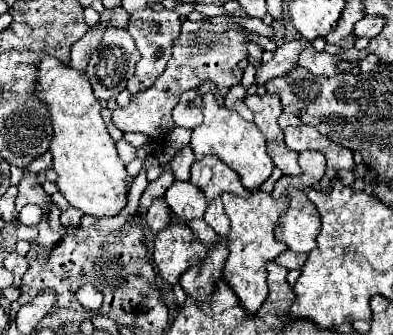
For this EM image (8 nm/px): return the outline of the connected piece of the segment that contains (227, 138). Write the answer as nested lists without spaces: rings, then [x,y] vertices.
[[[211,92],[203,94],[203,124],[193,130],[191,136],[191,150],[195,154],[195,160],[203,156],[217,156],[221,162],[225,162],[231,170],[235,170],[243,182],[245,188],[255,190],[259,188],[273,172],[273,162],[265,150],[265,136],[259,132],[259,128],[241,116],[237,116],[233,110],[219,106],[215,96]]]

